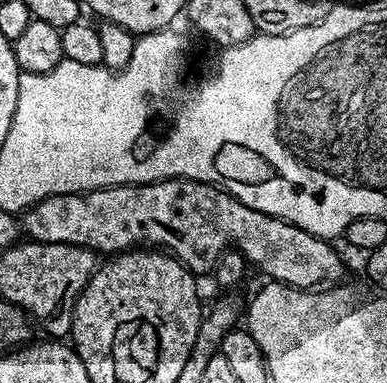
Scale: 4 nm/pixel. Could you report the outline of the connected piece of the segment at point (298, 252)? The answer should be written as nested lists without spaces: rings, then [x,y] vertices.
[[[182,177],[151,181],[149,185],[111,185],[108,189],[91,189],[89,193],[56,193],[24,210],[22,229],[31,240],[86,247],[97,255],[115,255],[137,247],[155,247],[175,257],[196,275],[211,274],[216,268],[216,260],[233,249],[244,256],[249,266],[257,265],[265,273],[265,278],[281,281],[293,289],[324,287],[339,282],[344,273],[339,255],[328,246],[331,244],[325,238],[310,235],[289,221],[254,211],[254,207],[246,207],[246,203],[230,196],[225,189],[201,181],[185,181]]]

